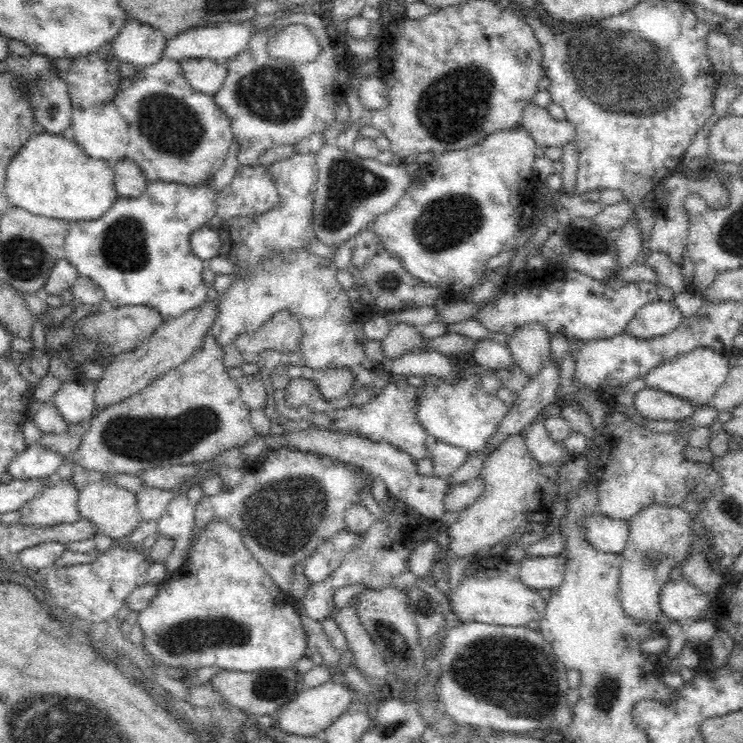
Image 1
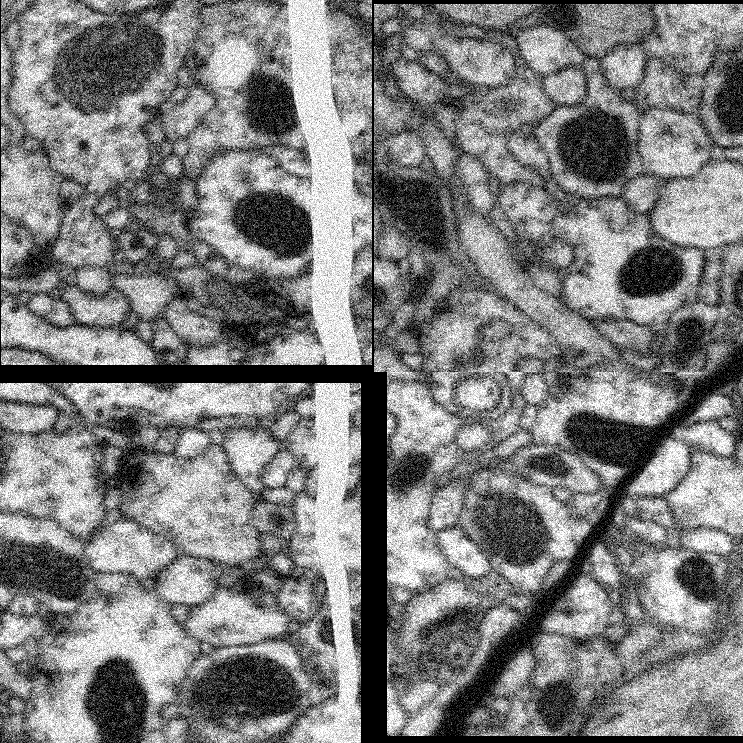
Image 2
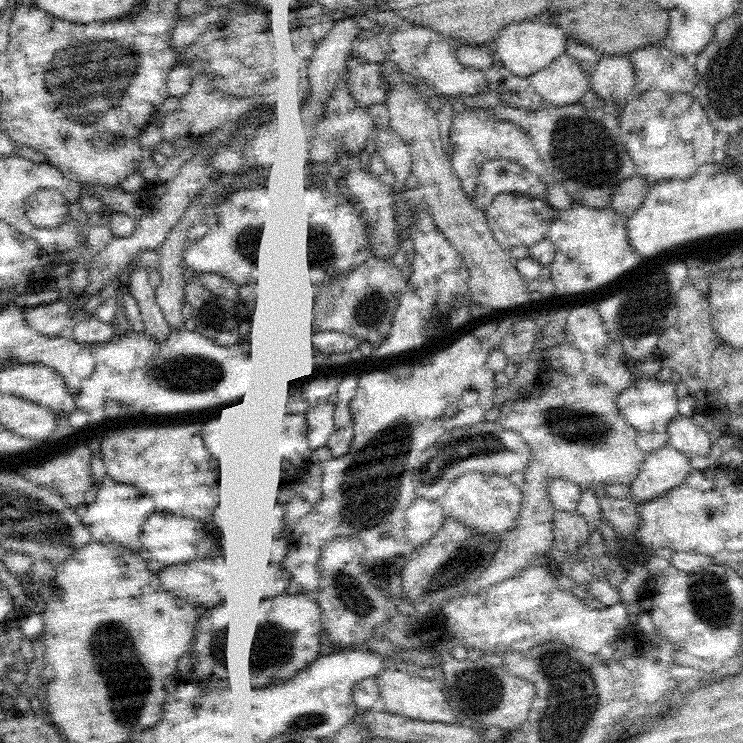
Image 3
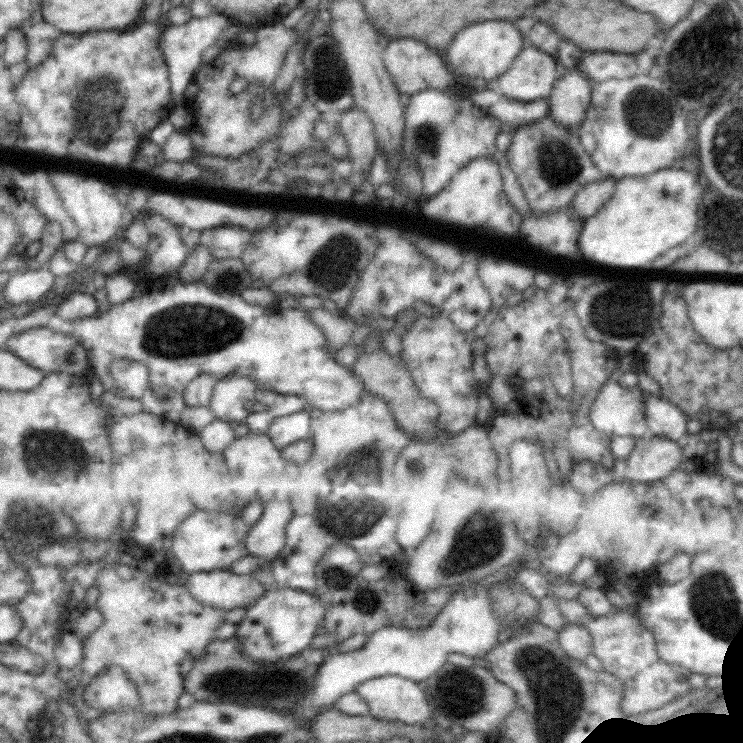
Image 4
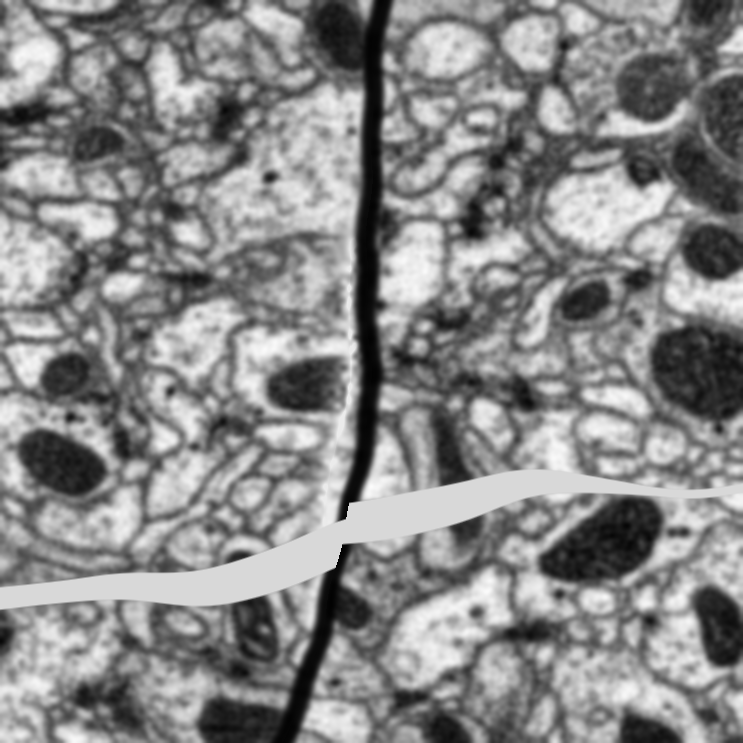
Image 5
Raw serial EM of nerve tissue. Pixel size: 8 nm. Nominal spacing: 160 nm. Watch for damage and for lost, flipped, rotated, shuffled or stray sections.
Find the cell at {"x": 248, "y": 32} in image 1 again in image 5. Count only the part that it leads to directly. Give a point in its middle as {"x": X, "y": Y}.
{"x": 446, "y": 51}

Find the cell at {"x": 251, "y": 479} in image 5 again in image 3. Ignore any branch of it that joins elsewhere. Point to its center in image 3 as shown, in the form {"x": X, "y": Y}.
{"x": 286, "y": 438}

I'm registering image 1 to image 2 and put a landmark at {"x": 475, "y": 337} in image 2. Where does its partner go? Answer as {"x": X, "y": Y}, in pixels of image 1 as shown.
{"x": 292, "y": 325}

